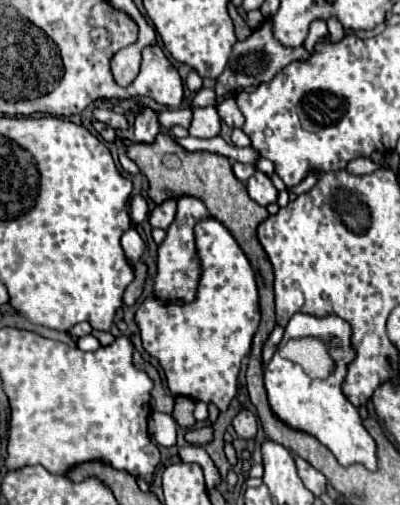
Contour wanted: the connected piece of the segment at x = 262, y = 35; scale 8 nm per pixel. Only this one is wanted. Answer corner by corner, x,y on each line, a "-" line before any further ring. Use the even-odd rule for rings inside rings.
264,22
258,30
252,32
252,36
248,40
234,44
230,60
228,60
224,72
216,80
216,94
218,96
228,96
228,94
234,94
234,92
244,90
248,86
258,86
262,82
268,82
282,68
286,68
294,60
304,60
304,58
310,58
310,52
306,48
302,48
302,46
300,48
286,48
286,46
282,46
272,36
272,24

